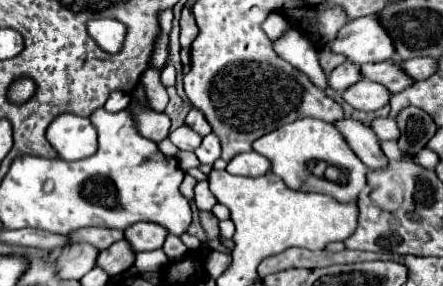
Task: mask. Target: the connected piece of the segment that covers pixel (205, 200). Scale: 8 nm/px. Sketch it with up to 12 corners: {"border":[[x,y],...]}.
{"border":[[207,181],[195,187],[195,205],[211,211],[217,203]]}

